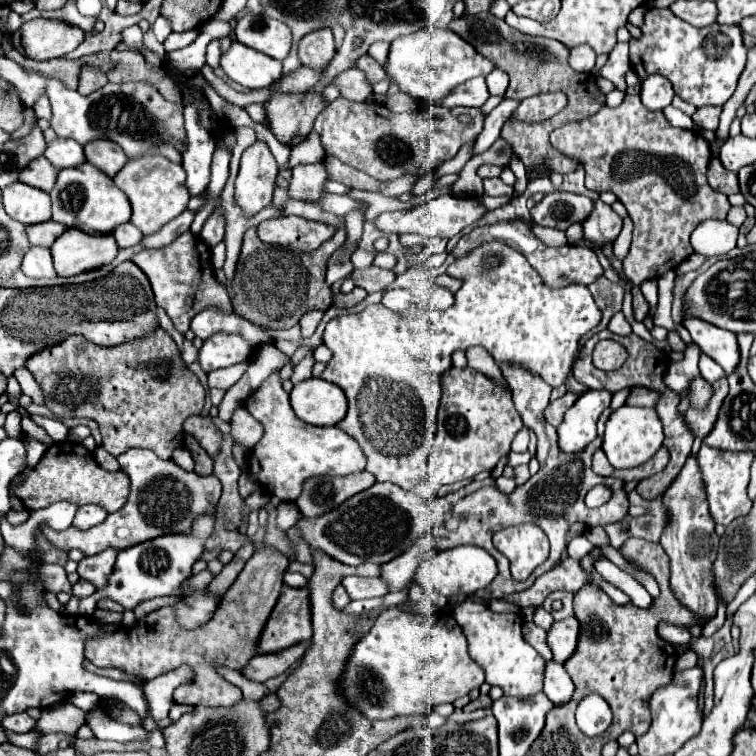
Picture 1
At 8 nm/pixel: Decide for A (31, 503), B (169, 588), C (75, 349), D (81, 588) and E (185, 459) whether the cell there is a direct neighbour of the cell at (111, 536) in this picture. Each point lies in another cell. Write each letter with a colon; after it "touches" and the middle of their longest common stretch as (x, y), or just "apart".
A: touches (129, 491)
B: touches (168, 533)
C: touches (147, 449)
D: apart
E: touches (180, 466)

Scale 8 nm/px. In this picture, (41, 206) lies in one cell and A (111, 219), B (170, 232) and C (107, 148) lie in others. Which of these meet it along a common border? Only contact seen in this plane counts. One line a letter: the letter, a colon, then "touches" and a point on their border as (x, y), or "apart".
A: touches (51, 205)
B: apart
C: apart

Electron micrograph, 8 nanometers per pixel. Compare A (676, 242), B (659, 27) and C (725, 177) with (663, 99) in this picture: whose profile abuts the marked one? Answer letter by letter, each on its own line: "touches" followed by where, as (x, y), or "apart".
A: touches (647, 107)
B: touches (663, 77)
C: apart

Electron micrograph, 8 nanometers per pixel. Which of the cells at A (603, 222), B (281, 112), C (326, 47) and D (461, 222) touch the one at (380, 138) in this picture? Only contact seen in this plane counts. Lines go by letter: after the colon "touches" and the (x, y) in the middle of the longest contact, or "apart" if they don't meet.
A: apart
B: touches (317, 115)
C: apart
D: apart

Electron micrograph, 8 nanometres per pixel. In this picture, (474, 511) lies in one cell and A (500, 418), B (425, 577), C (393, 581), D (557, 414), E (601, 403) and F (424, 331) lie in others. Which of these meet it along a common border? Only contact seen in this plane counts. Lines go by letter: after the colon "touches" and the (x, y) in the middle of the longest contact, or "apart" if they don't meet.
A: touches (514, 405)
B: touches (486, 552)
C: touches (405, 550)
D: touches (545, 416)
E: touches (569, 453)
F: touches (530, 370)

